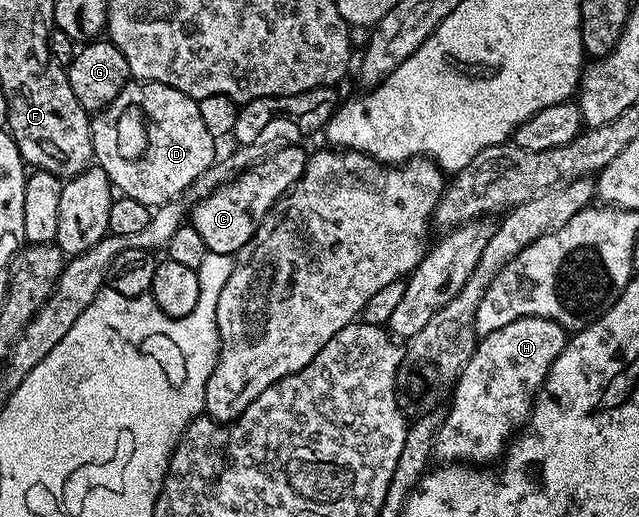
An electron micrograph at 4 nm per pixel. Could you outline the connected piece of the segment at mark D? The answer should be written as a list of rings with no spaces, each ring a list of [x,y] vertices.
[[[133,80],[106,108],[91,118],[90,124],[95,164],[106,171],[108,180],[123,196],[138,199],[138,203],[149,207],[159,207],[187,194],[194,179],[209,169],[218,157],[217,138],[212,137],[202,123],[199,100],[162,83]]]

